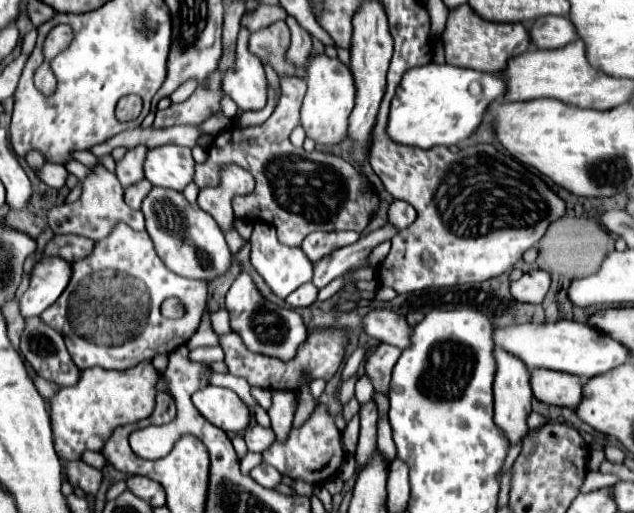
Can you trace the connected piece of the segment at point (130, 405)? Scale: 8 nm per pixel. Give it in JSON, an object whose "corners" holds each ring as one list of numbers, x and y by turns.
{"corners":[[151,362,137,364,129,370,103,370,87,368,81,372,81,378,71,388,59,388,57,394,49,400,51,410,51,428,55,438,57,456,65,462,81,460,83,452,103,450,109,436,115,428,145,420,155,408,155,384,159,374]]}

